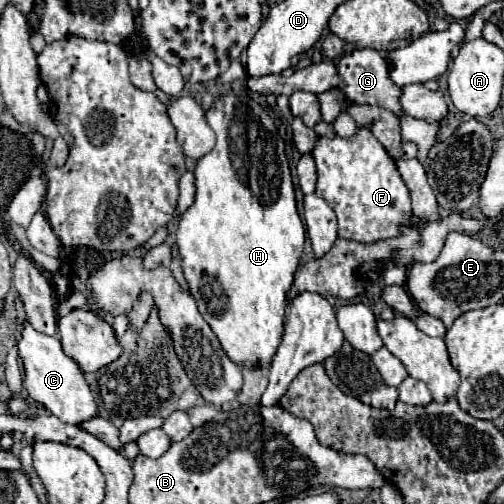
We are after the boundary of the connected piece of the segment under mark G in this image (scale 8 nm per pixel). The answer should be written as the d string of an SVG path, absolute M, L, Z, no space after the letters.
M354 48L352 52L346 52L336 60L336 70L342 78L342 92L346 94L346 98L350 102L372 104L372 106L376 104L376 106L392 110L394 114L406 116L406 112L400 106L402 88L390 80L388 64L378 50L374 50L374 48Z

